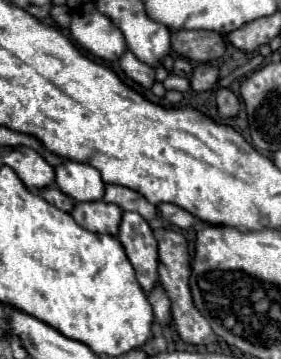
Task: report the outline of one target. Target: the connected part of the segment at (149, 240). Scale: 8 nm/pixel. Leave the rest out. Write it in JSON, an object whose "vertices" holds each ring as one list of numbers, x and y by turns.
{"vertices":[[124,212,118,240,122,242,130,264,136,270,136,278,144,292,148,292,158,282,158,252,156,240,148,222,136,212]]}

